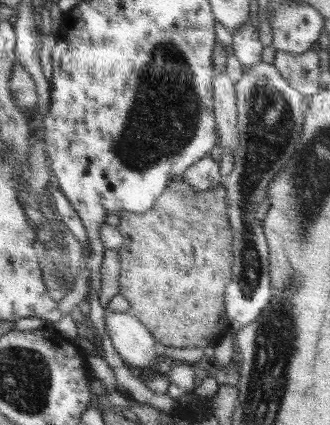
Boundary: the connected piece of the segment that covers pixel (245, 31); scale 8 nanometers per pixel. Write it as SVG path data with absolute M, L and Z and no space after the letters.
M250 16L243 24L243 27L232 34L231 51L243 68L259 65L262 62L262 51L264 49L258 32L248 20L250 20Z

